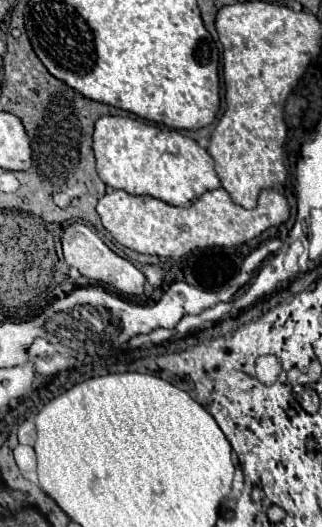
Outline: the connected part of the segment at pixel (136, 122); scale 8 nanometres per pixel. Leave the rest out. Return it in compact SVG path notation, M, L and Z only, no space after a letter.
M103 116L95 122L93 152L97 158L97 174L111 186L125 190L129 194L149 194L173 206L191 206L203 192L221 188L221 180L213 168L213 158L205 148L201 148L193 138L179 134L177 130L157 126L131 116Z

